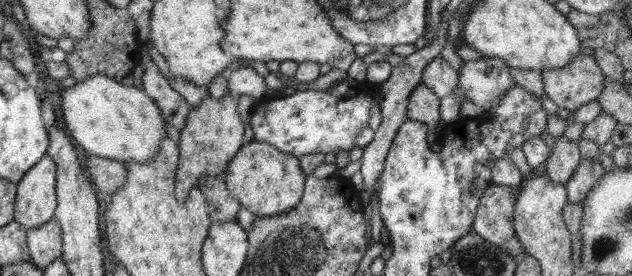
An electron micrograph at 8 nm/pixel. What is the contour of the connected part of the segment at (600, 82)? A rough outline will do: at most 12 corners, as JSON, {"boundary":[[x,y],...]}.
{"boundary":[[581,52],[541,72],[545,95],[571,112],[596,101],[606,75]]}

